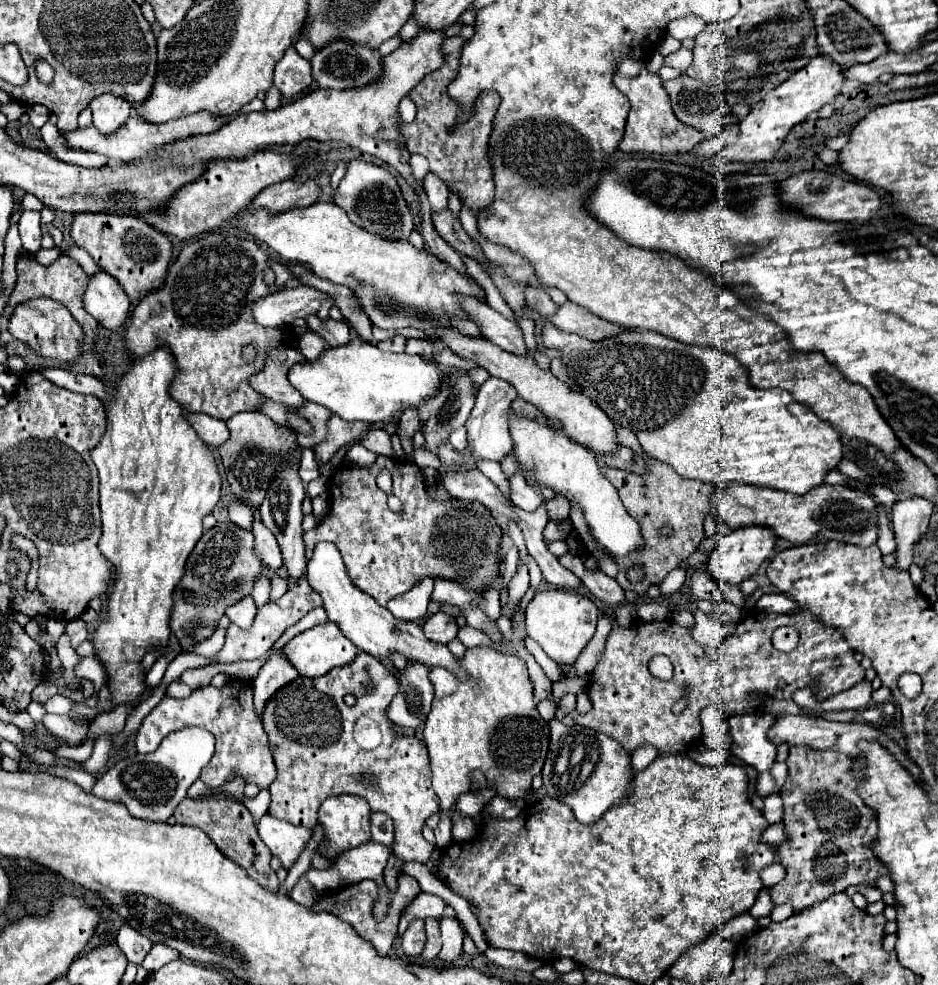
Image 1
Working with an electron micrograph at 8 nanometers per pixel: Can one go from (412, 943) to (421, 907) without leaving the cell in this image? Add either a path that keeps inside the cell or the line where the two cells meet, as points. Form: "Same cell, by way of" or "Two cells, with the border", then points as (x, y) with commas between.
Two cells, with the border (401, 937), (401, 935), (403, 935), (404, 933), (404, 930), (406, 930), (408, 924), (411, 922), (411, 919), (421, 918), (425, 920)

